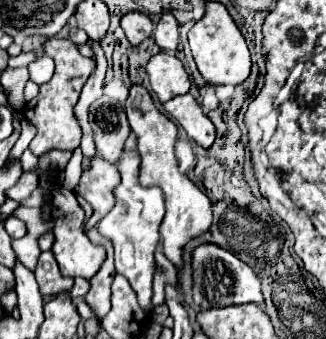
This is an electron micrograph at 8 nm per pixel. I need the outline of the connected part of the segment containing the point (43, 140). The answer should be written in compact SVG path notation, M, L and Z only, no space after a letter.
M58 37L48 39L44 43L44 53L50 55L56 63L54 77L46 85L40 85L40 93L30 103L24 105L26 119L38 129L36 137L30 143L30 151L38 157L42 157L44 153L48 153L52 149L66 151L66 149L76 149L80 145L82 129L80 129L78 119L74 115L74 107L80 99L80 91L82 91L84 83L88 81L88 77L96 69L96 61L80 55L78 47L70 39L58 39Z

